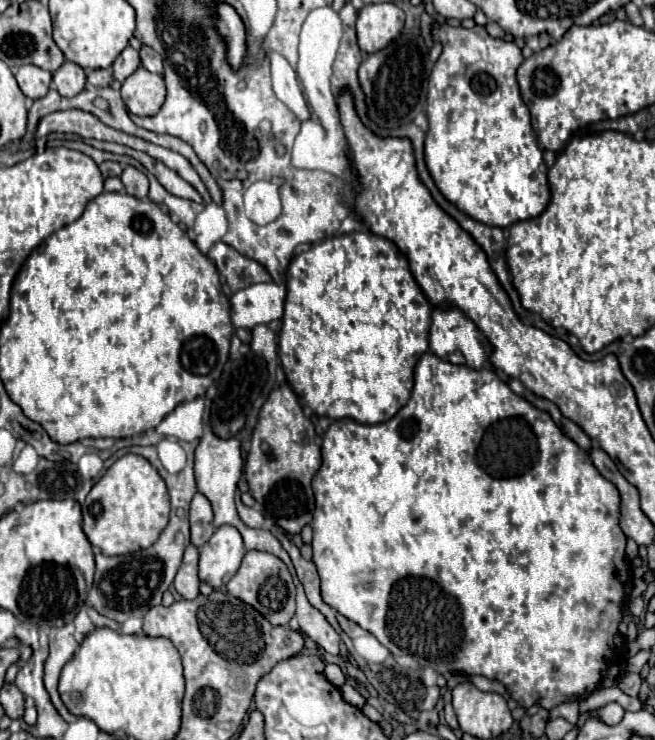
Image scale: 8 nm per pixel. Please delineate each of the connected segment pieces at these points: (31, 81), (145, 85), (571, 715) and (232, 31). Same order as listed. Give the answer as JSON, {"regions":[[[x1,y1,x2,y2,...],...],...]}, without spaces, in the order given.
{"regions":[[[23,65,19,67,17,75,15,75,21,91,29,97,29,99,41,99,45,97,45,93,49,93,51,89,51,81,53,81,53,75,45,69,39,69,35,65]],[[139,67,121,87,121,97,133,115,153,115,165,103,165,81,161,75]],[[571,701,571,703,561,703,559,707,551,709,549,711,549,721,551,719,557,719,557,717,565,717,569,723,575,723,577,721,577,703]],[[219,5,215,25,227,39,227,61,237,69,245,55,245,27,231,5]]]}

